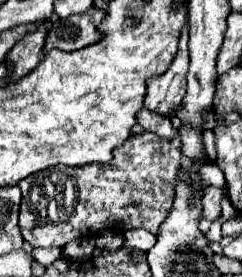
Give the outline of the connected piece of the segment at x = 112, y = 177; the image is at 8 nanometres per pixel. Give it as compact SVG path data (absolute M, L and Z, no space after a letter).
M141 133L127 139L125 145L113 151L113 159L107 165L83 165L83 167L65 167L55 165L45 171L39 171L35 175L29 175L19 181L23 201L19 209L19 227L23 233L23 239L31 243L33 247L63 247L67 241L77 239L85 233L85 237L99 235L103 229L117 229L117 231L129 231L135 227L143 227L157 235L159 225L165 221L173 207L175 197L175 183L177 173L185 173L186 183L191 185L187 177L187 169L191 167L192 161L183 157L181 153L181 141L175 139L163 139L155 133Z

